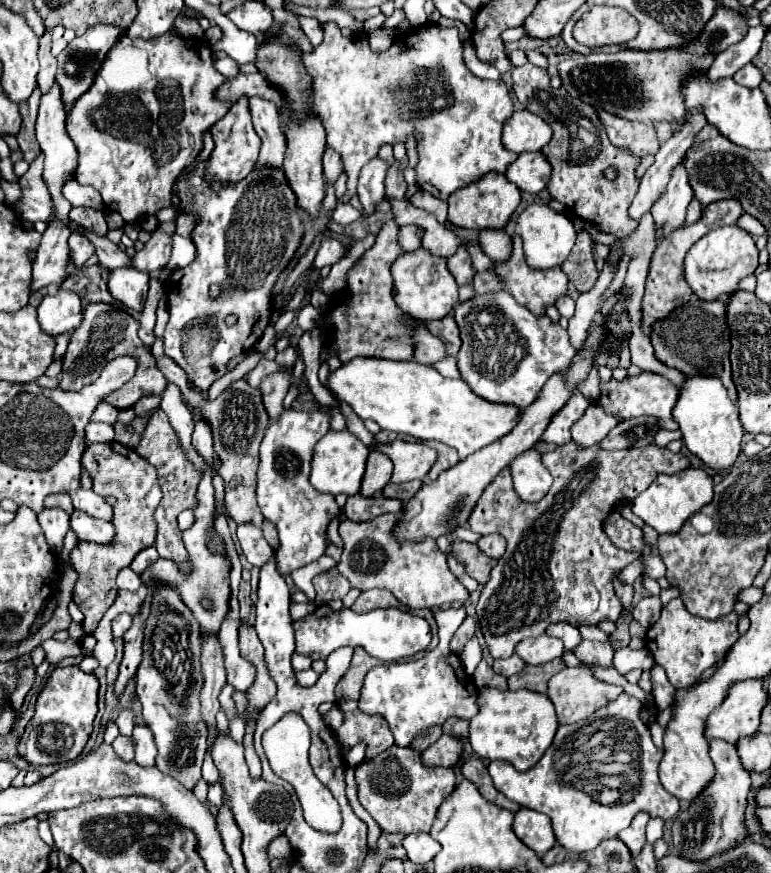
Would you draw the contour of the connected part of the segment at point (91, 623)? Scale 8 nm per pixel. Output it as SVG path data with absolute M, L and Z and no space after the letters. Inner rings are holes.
M120 442L92 444L86 448L82 456L82 466L88 470L92 478L92 490L102 496L114 496L114 528L116 542L112 546L96 546L92 542L78 542L78 546L70 554L70 562L78 572L78 582L74 586L74 602L84 612L84 630L92 634L100 624L104 612L112 606L116 598L116 574L120 568L128 566L132 558L142 550L154 544L156 538L156 522L154 510L160 504L162 492L158 488L156 470L140 458L132 448Z

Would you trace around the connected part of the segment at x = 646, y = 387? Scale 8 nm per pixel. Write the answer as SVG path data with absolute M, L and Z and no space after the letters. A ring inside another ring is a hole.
M642 372L638 376L626 376L622 382L616 382L616 380L602 382L600 388L602 388L602 394L598 398L598 404L608 408L610 414L618 414L622 420L648 414L648 416L660 418L660 422L664 422L662 428L678 430L678 424L676 424L676 420L672 416L672 410L674 410L674 406L678 402L680 388L674 386L672 382L668 382L666 378L662 378L658 374L652 374L652 372Z

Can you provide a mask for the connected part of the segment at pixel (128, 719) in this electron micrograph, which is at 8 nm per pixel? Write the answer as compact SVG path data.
M128 708L128 710L124 710L122 714L120 714L120 718L116 720L116 724L118 724L118 728L120 728L120 734L122 736L132 736L132 728L134 728L134 722L132 722L132 710Z

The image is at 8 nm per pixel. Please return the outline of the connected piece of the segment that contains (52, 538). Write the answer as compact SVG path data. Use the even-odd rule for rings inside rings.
M44 508L38 514L38 522L46 534L48 544L52 546L52 552L58 554L62 548L62 540L70 528L70 516L62 508Z

